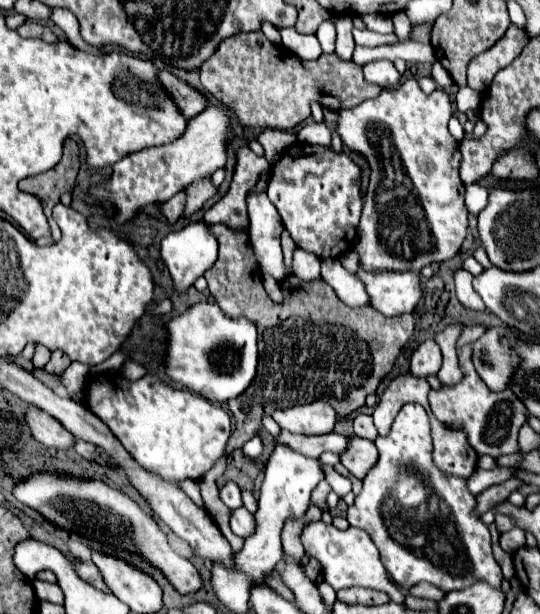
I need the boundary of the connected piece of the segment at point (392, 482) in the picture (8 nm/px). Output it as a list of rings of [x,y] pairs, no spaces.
[[[406,404],[390,434],[376,438],[376,446],[380,460],[366,474],[362,492],[348,508],[348,522],[370,534],[390,578],[406,590],[418,582],[430,582],[450,592],[468,588],[476,580],[500,588],[502,570],[492,556],[488,526],[474,514],[476,500],[466,490],[466,480],[446,476],[432,464],[426,410],[420,404]]]

